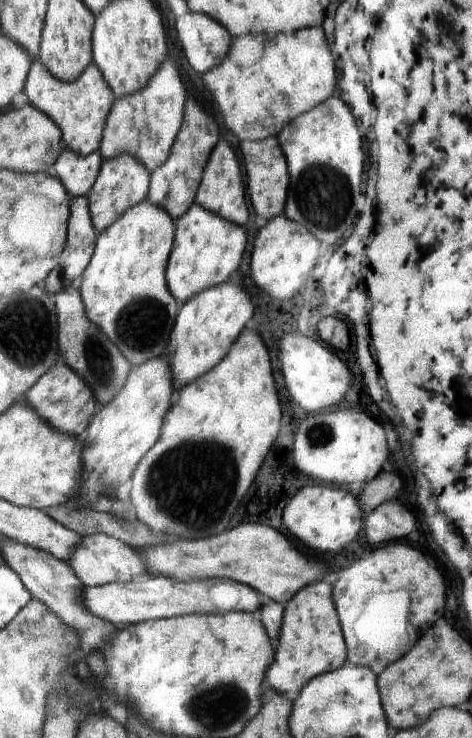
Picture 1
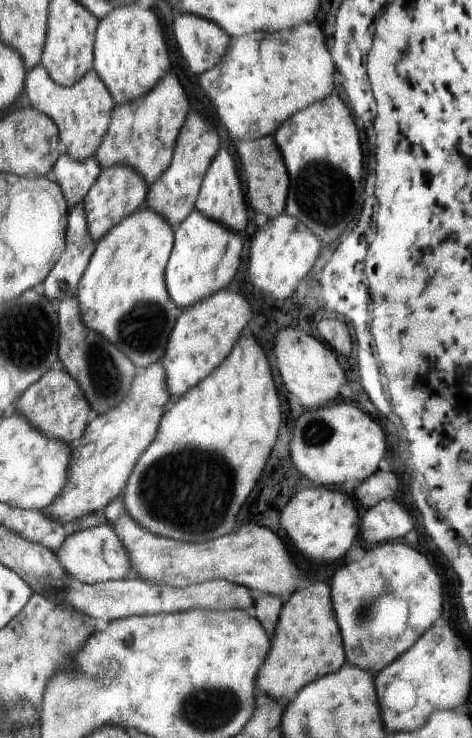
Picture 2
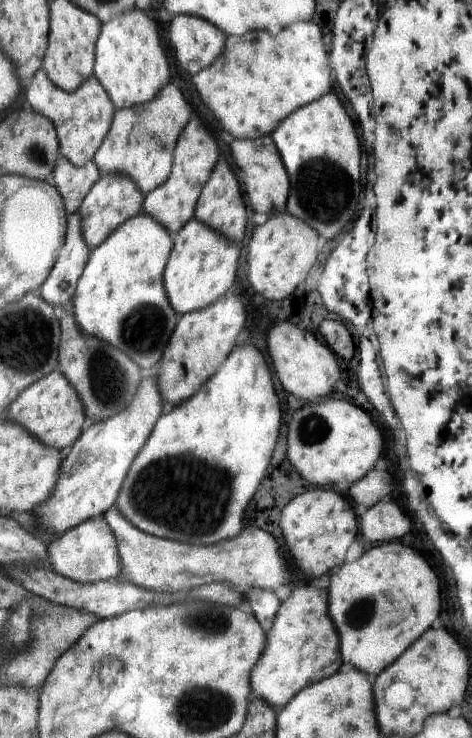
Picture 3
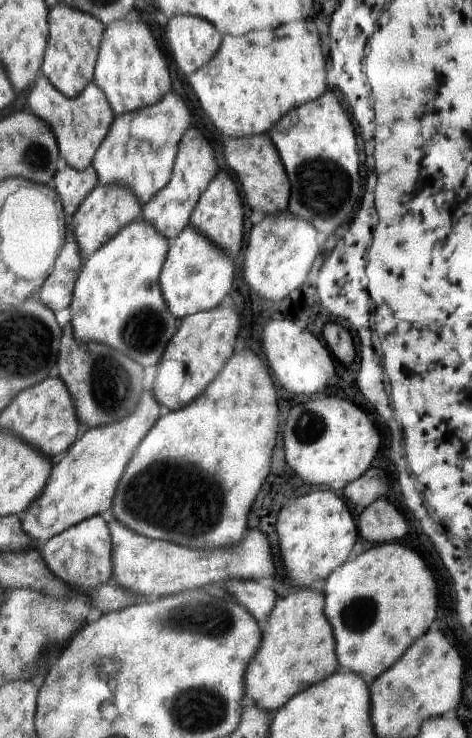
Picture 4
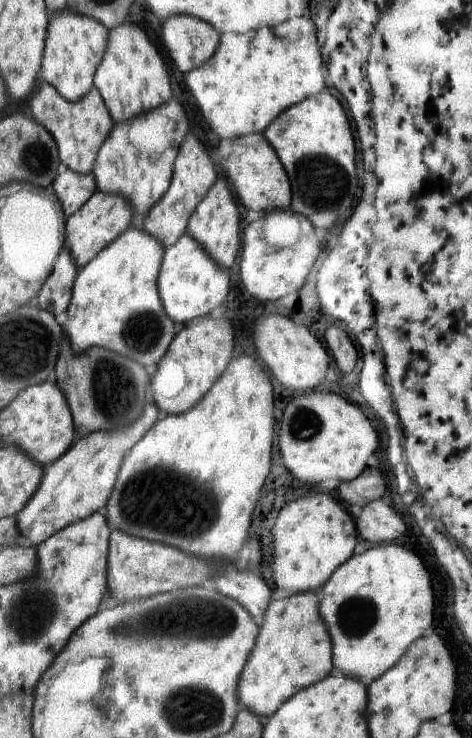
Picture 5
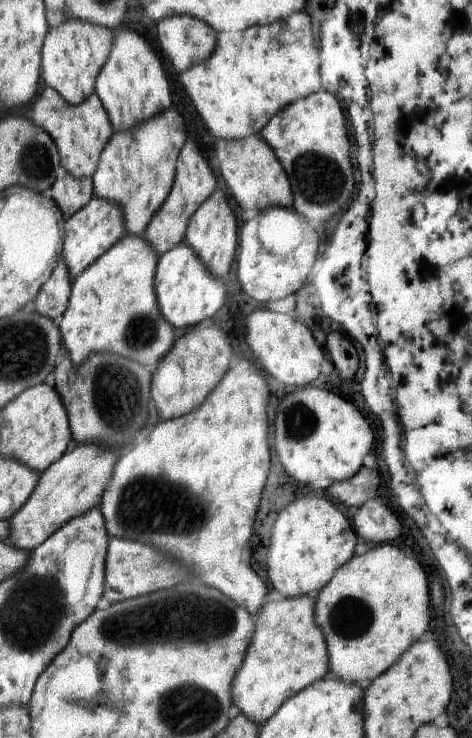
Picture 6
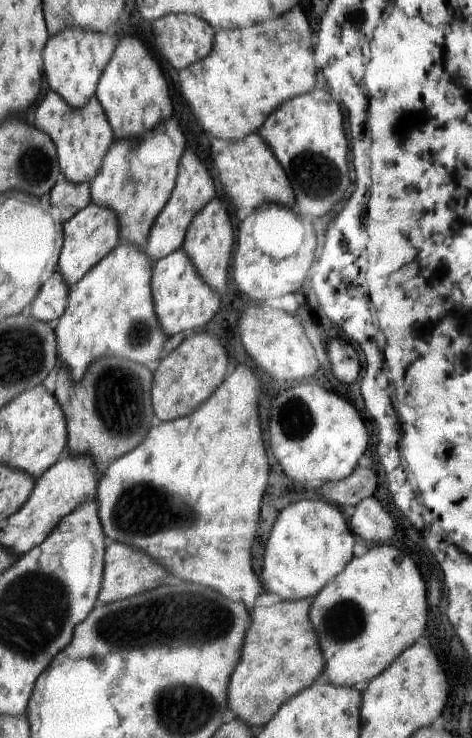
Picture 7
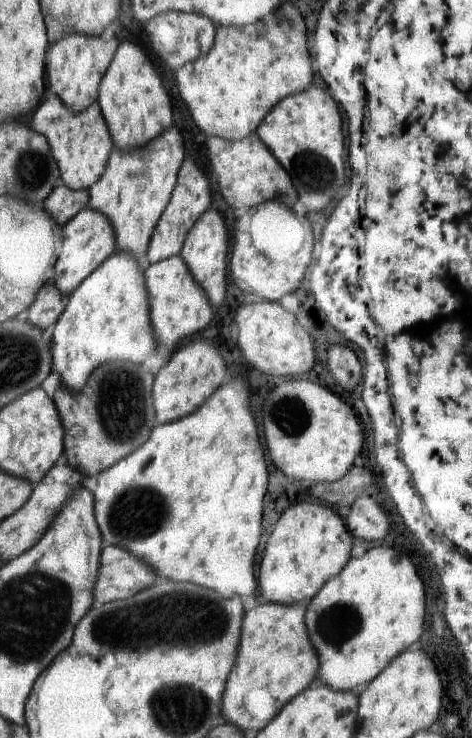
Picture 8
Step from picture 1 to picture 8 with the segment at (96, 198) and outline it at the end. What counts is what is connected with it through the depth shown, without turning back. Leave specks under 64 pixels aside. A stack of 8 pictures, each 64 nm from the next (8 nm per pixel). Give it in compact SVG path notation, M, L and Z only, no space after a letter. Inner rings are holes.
M89 207L62 226L62 244L63 251L56 260L53 278L65 300L102 262L118 251L111 221L102 212Z

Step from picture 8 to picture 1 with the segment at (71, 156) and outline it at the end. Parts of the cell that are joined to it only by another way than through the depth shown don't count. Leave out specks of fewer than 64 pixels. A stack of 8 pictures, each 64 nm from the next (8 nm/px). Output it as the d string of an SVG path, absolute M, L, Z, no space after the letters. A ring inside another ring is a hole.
M40 59L31 63L26 88L29 103L49 116L62 131L63 146L80 156L92 154L99 150L104 132L106 118L114 104L114 92L110 90L106 80L94 63L90 64L74 82L62 82L54 78Z

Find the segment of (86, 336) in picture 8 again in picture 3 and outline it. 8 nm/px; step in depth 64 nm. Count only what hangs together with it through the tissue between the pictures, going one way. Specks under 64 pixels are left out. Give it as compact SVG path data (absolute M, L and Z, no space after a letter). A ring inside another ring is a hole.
M142 212L123 222L98 248L91 250L86 266L77 282L71 304L78 330L82 334L94 336L123 352L139 368L152 368L162 356L169 343L179 316L170 306L162 274L172 250L173 240L168 230L154 218Z

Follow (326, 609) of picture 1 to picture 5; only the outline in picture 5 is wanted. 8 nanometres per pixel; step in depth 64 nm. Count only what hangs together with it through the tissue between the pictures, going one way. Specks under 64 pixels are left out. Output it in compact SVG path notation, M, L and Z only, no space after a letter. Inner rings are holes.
M301 592L271 600L258 642L238 682L240 707L267 721L294 694L326 678L332 670L330 634L320 618L319 593Z

